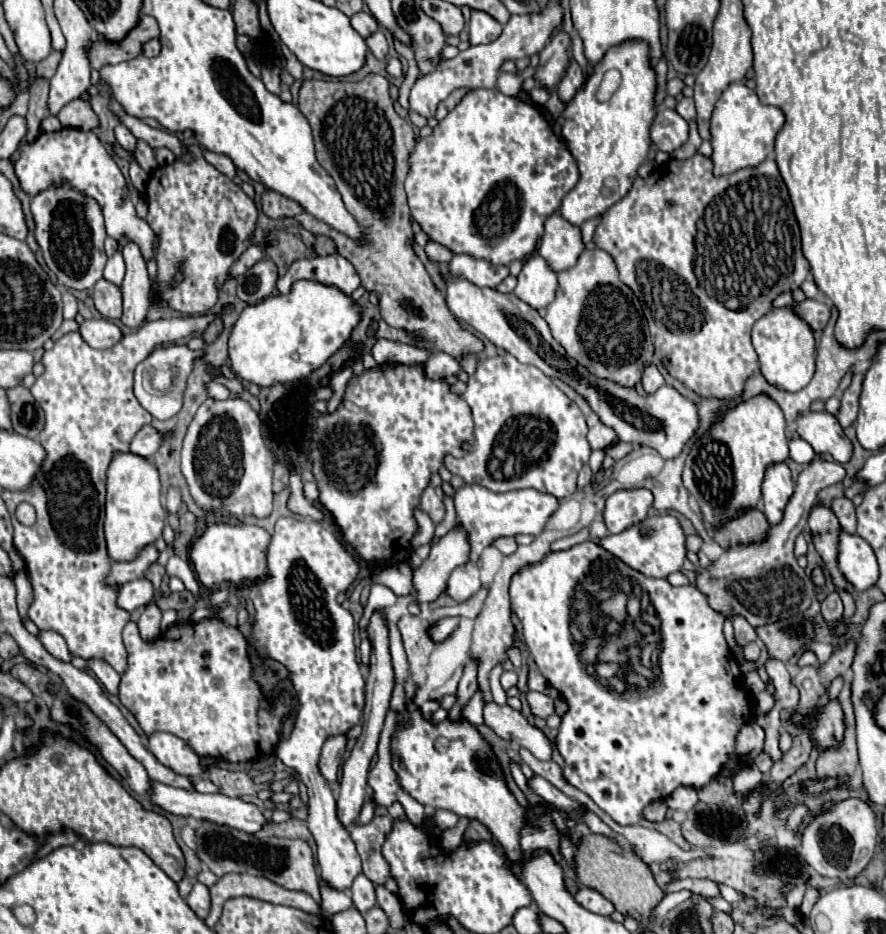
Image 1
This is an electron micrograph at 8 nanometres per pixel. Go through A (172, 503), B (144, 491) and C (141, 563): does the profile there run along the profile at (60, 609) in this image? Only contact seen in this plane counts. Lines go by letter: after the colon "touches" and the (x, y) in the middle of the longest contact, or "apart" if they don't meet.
A: apart
B: touches (104, 504)
C: touches (108, 576)

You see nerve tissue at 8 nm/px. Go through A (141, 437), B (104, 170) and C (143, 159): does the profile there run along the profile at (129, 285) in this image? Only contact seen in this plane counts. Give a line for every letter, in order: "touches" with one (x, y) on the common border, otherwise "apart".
A: apart
B: touches (139, 249)
C: apart

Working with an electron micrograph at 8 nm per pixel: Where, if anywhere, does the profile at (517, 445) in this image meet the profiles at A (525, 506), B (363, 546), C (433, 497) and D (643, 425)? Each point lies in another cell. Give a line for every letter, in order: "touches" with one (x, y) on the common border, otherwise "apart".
A: touches (514, 489)
B: touches (473, 433)
C: apart
D: touches (528, 364)

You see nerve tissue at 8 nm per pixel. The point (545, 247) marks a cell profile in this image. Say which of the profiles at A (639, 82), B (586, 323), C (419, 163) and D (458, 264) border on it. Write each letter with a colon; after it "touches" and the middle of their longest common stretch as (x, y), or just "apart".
A: touches (568, 220)
B: touches (573, 265)
C: touches (543, 230)
D: apart

